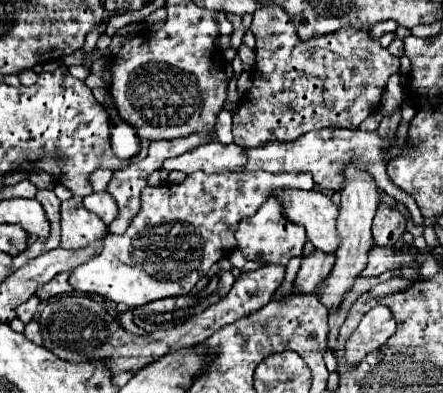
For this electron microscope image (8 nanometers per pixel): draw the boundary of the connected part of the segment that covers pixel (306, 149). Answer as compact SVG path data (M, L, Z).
M319 129L319 131L309 131L305 135L301 135L297 141L267 141L261 147L245 147L247 153L247 163L243 165L243 171L269 171L269 173L291 173L291 171L307 171L313 175L315 185L319 185L321 189L333 189L339 191L343 185L343 175L341 169L347 163L365 167L377 187L387 193L389 197L401 201L409 213L413 215L413 223L415 225L425 225L425 217L421 215L417 203L413 201L413 197L409 197L405 191L401 191L397 185L391 183L391 179L387 177L385 171L385 155L387 149L393 145L393 141L383 141L377 131L367 133L367 131L355 131L355 129Z

